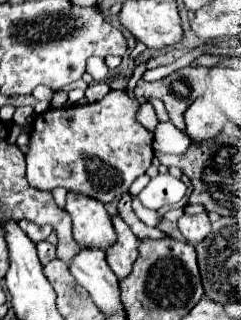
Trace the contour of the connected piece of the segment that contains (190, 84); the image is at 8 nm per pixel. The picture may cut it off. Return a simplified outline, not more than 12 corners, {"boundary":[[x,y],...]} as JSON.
{"boundary":[[182,67],[136,83],[136,97],[164,101],[186,129],[186,107],[208,89],[208,67]]}

